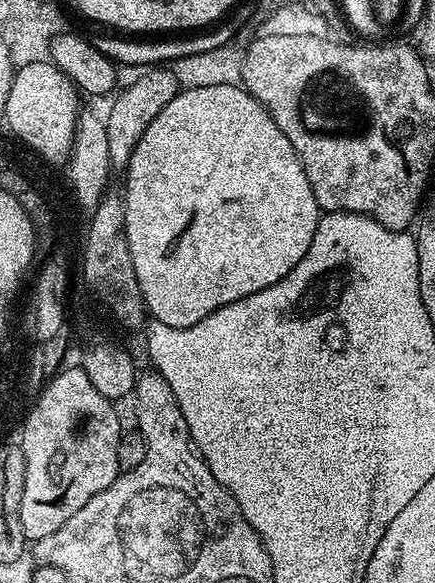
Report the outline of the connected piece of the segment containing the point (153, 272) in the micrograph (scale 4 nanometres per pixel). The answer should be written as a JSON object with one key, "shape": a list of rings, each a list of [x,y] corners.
{"shape":[[[238,83],[182,89],[173,98],[173,102],[169,102],[169,106],[165,106],[165,110],[161,110],[153,122],[149,122],[149,130],[141,134],[141,142],[137,142],[129,158],[125,175],[127,185],[121,189],[125,210],[123,229],[129,242],[129,254],[133,258],[133,270],[137,274],[143,307],[150,319],[157,324],[188,328],[201,322],[201,318],[209,318],[213,310],[229,306],[229,302],[257,294],[257,290],[265,290],[265,286],[273,286],[273,282],[281,282],[281,278],[285,278],[285,274],[289,274],[289,270],[293,270],[293,266],[305,258],[305,250],[309,250],[309,242],[313,242],[313,234],[317,234],[321,209],[317,198],[313,198],[313,186],[309,186],[309,178],[305,178],[305,170],[293,150],[293,142],[281,134],[277,122],[273,122],[259,101]]]}

